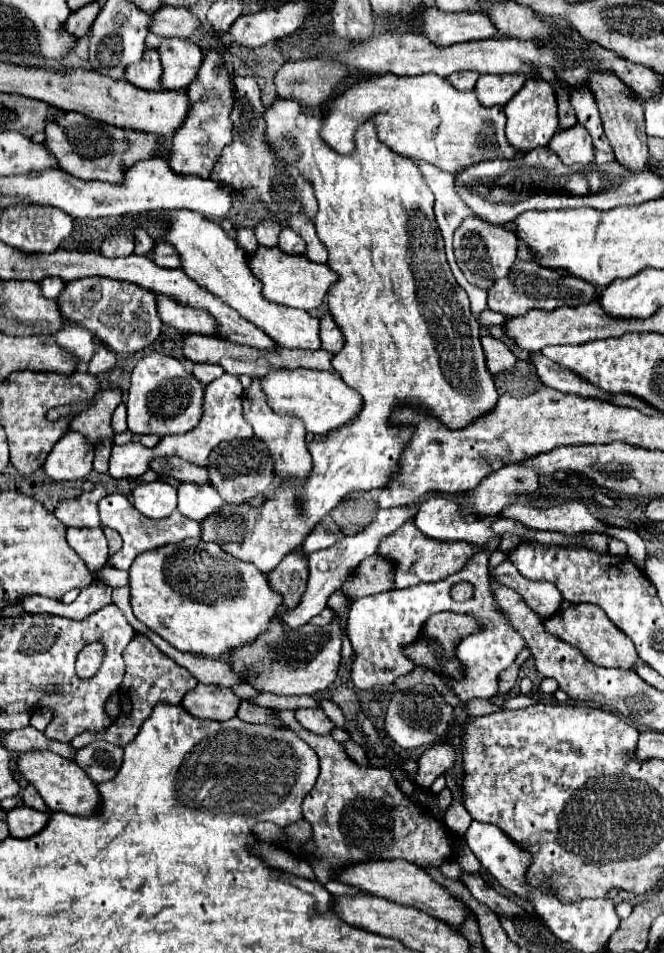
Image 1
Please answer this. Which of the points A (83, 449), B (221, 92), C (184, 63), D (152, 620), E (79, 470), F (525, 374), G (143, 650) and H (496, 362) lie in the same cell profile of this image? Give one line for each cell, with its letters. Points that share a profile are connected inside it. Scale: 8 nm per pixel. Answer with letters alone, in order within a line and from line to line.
A E
B
C
D
F
G
H

